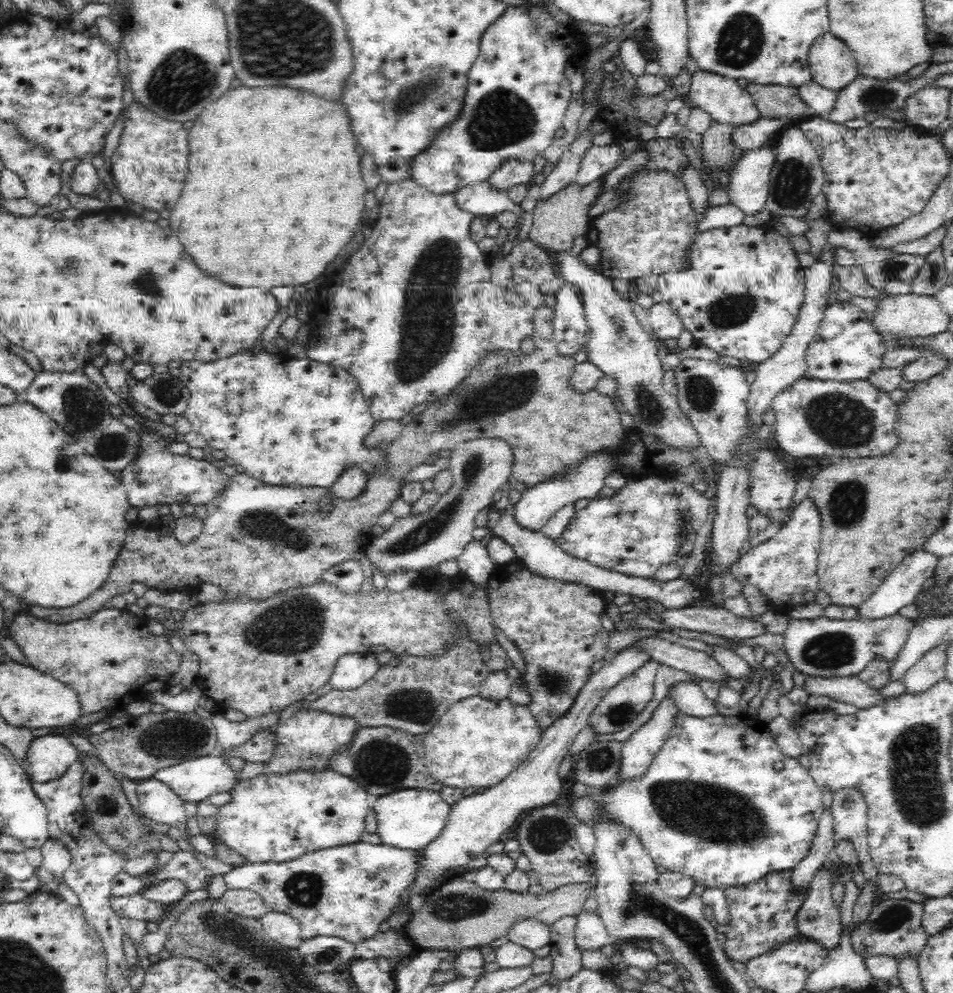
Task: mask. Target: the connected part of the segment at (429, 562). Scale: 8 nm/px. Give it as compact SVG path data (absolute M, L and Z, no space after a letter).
M474 439L458 445L450 454L449 469L451 470L452 485L438 498L438 502L419 515L409 515L396 519L392 526L381 536L373 536L366 546L364 553L370 558L372 568L379 568L386 576L394 570L417 570L419 573L426 568L440 567L445 562L453 562L456 556L462 554L464 546L472 540L472 531L475 526L475 518L478 512L489 506L494 492L512 479L512 451L508 443L502 439Z

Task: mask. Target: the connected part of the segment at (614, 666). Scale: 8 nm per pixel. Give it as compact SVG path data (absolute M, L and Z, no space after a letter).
M624 649L614 656L612 660L606 661L603 664L602 669L598 670L596 673L592 673L586 684L582 686L570 711L566 712L566 715L557 719L544 730L538 746L534 748L534 751L520 767L515 771L512 771L504 780L502 780L502 782L499 782L490 788L474 792L472 795L463 796L451 806L446 825L442 828L442 832L440 832L434 840L431 840L430 844L426 844L424 848L416 850L416 857L418 857L418 860L416 860L416 878L414 878L414 880L408 884L408 888L406 888L406 908L412 910L409 906L409 902L414 895L431 894L436 888L440 888L440 878L444 878L444 876L450 874L456 868L470 868L470 864L484 853L488 846L492 846L494 842L498 842L500 836L502 836L506 830L517 824L519 817L523 817L534 809L552 804L552 802L558 798L558 794L560 794L560 786L562 786L562 781L558 775L558 767L562 760L564 760L564 757L569 756L570 750L572 750L572 746L574 745L574 742L576 742L576 736L578 736L581 730L589 724L592 712L599 707L604 696L624 680L624 678L627 678L637 669L640 669L642 664L649 659L650 658L646 653L642 653L642 651L638 651L638 649Z

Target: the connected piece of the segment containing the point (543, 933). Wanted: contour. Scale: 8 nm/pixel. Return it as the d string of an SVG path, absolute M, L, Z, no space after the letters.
M524 918L516 920L508 932L506 932L508 941L519 944L528 950L542 948L550 942L550 925L544 924L534 918Z

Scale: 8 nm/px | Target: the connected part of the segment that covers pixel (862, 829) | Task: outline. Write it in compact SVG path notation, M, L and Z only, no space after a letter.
M840 788L832 796L832 815L834 815L835 841L847 838L856 849L859 862L862 864L865 880L873 884L879 882L879 874L867 843L868 802L861 790L857 788Z

